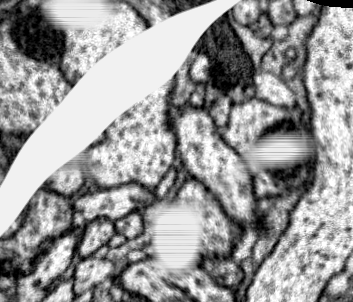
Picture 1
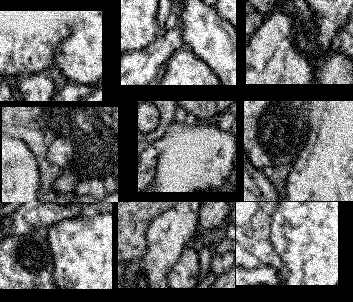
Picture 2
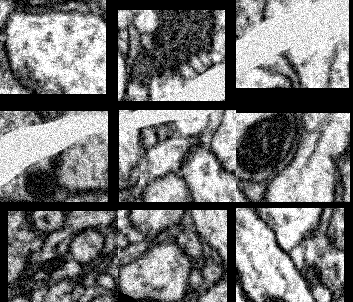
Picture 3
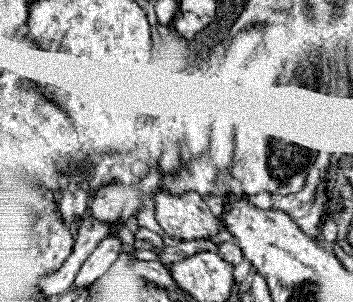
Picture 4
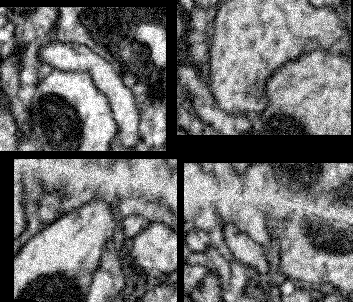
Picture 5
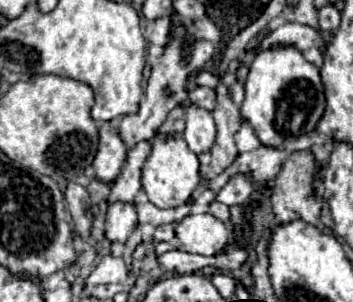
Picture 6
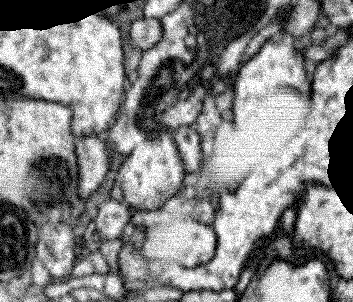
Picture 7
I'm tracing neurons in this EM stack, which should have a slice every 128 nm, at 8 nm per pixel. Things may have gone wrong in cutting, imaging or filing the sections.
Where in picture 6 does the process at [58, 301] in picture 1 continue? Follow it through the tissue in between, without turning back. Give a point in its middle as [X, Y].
[121, 219]

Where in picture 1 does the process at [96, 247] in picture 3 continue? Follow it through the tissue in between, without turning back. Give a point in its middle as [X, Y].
[99, 232]

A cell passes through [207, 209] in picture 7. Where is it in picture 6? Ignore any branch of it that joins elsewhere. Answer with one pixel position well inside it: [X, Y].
[220, 211]

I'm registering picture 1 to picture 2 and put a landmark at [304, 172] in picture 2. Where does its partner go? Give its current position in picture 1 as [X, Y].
[317, 207]

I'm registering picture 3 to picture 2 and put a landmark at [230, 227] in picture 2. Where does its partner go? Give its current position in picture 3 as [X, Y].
[97, 274]

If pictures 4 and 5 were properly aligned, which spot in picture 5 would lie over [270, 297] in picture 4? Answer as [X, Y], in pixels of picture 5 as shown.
[93, 281]

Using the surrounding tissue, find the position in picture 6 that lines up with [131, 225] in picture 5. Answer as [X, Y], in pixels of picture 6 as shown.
[224, 220]

